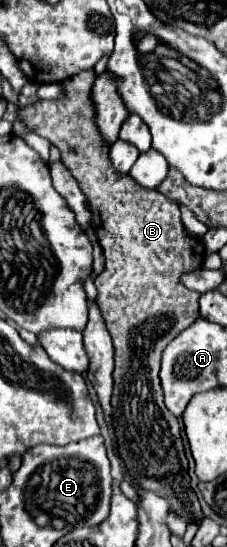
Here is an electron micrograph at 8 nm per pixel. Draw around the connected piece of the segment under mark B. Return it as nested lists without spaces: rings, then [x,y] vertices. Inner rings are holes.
[[[91,70],[67,78],[63,82],[67,98],[37,100],[33,106],[21,108],[19,118],[29,128],[33,128],[35,134],[47,138],[51,144],[59,148],[61,162],[69,168],[71,176],[79,182],[79,188],[87,196],[87,204],[93,214],[91,226],[99,238],[105,256],[105,270],[95,278],[97,306],[101,308],[103,320],[107,316],[107,330],[113,338],[113,348],[115,348],[111,422],[115,430],[115,446],[119,452],[119,460],[125,468],[125,476],[131,476],[131,482],[139,484],[139,488],[151,488],[151,492],[163,496],[171,504],[171,510],[177,516],[181,516],[187,524],[191,524],[191,520],[201,520],[203,512],[189,484],[187,458],[179,432],[179,420],[167,410],[163,402],[163,392],[159,384],[159,364],[165,346],[189,324],[193,324],[195,318],[199,316],[199,304],[197,304],[199,294],[187,290],[179,282],[179,276],[183,272],[201,268],[203,246],[201,240],[187,236],[179,218],[179,206],[175,202],[167,200],[161,192],[141,188],[127,174],[119,174],[119,178],[115,178],[115,170],[109,162],[109,148],[101,142],[101,136],[97,134],[97,128],[93,124],[93,108],[89,100],[89,90],[93,80],[95,76]]]

